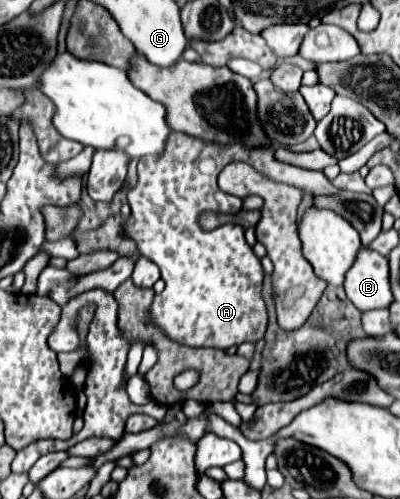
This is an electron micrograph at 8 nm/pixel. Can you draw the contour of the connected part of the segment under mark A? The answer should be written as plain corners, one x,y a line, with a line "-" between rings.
173,132
169,136
169,144
165,148
165,156
161,160
153,160
153,156
145,156
139,160
139,180
129,190
129,206
131,216
125,224
125,230
135,240
141,256
153,260
159,270
161,278
165,280
165,288
161,294
155,296
151,304
151,318
153,322
163,328
171,340
177,340
187,346
195,348
231,348
243,342
259,342
265,336
267,328
267,306
263,300
263,278
265,272
261,268
261,260
255,256
253,248
247,244
243,236
243,228
237,224
225,224
211,232
203,232
197,224
197,218
205,210
213,212
239,212
243,200
231,194
225,194
217,186
219,172
231,162
247,162
253,168
259,168
261,174
275,182
285,182
297,188
305,188
309,194
325,194
337,192
331,182
325,178
323,172
303,170
291,164
277,162
273,158
273,148
257,148
257,152
249,152
239,144
233,148
221,148
219,144
203,144
203,140
193,140
193,136
185,136
183,132

